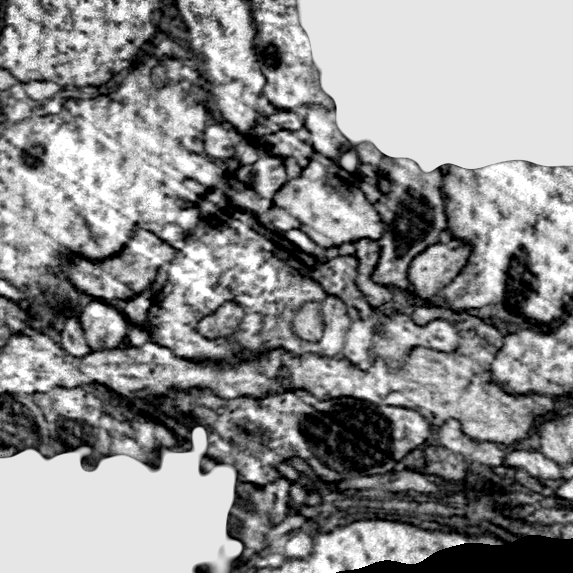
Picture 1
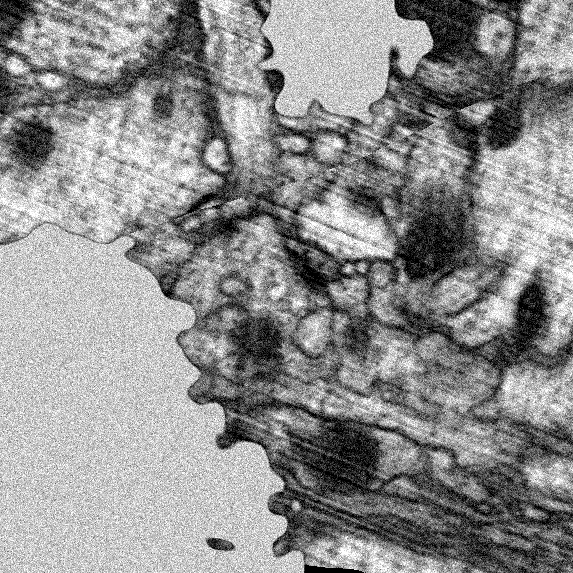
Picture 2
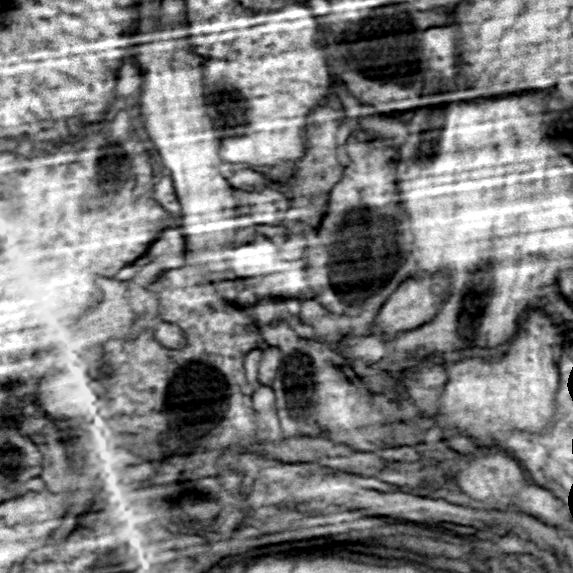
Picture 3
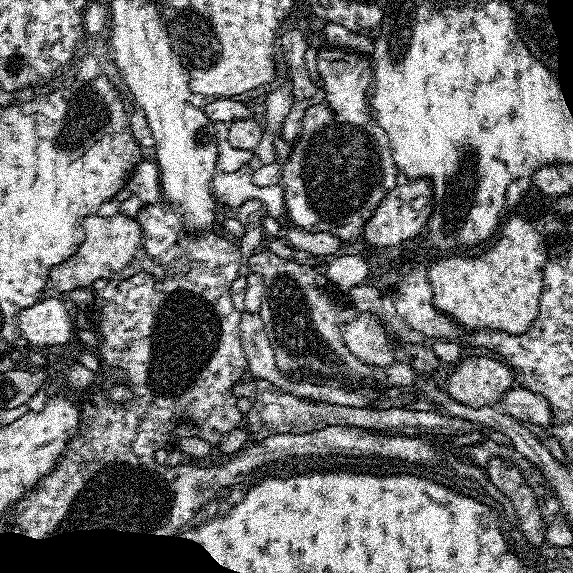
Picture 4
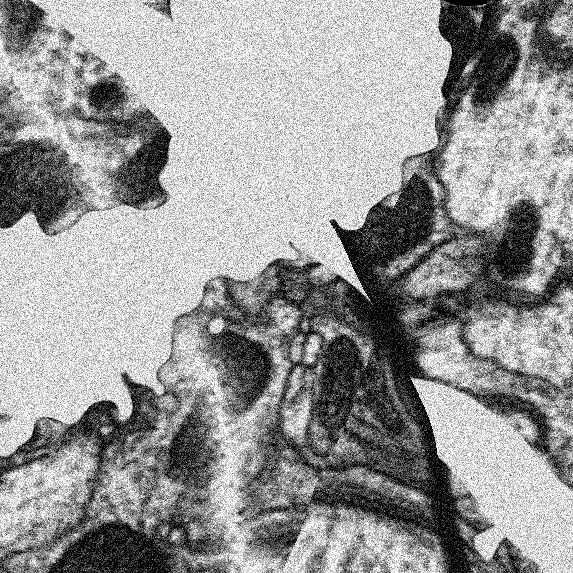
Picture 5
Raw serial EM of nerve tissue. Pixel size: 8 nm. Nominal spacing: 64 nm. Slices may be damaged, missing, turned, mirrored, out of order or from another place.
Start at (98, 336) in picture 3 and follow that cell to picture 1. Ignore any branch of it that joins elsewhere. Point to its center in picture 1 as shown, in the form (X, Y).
(124, 277)

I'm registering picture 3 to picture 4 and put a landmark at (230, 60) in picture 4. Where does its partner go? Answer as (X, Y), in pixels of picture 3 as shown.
(262, 133)

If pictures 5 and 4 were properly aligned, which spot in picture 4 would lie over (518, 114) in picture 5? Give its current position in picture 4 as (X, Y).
(433, 54)

